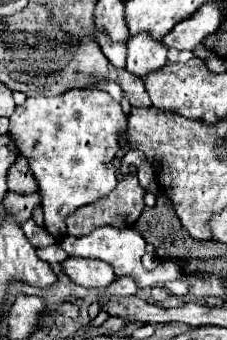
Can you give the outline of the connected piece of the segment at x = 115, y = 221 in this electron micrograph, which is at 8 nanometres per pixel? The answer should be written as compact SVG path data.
M127 175L119 181L119 185L101 201L89 203L85 207L75 209L67 217L67 231L73 237L89 235L97 227L133 227L137 217L141 215L145 203L145 191L141 189L135 175Z

